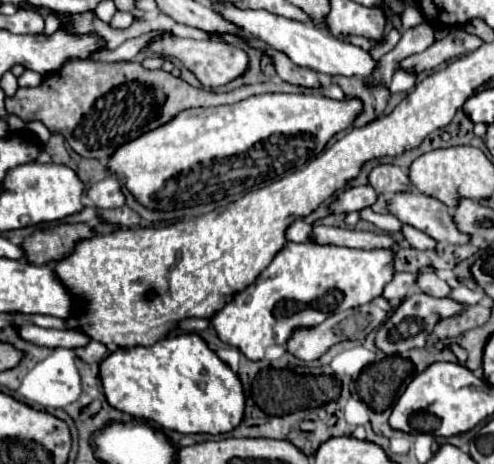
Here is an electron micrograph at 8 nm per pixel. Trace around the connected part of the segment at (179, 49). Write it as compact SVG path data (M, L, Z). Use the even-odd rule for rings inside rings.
M161 34L157 38L153 38L147 46L147 50L163 56L163 58L177 58L181 62L183 68L187 68L189 72L193 72L193 76L205 86L205 88L219 88L225 86L229 82L233 82L235 78L243 76L247 72L249 66L249 54L235 44L227 44L219 38L209 38L209 40L191 40L191 38L179 38L173 34Z

